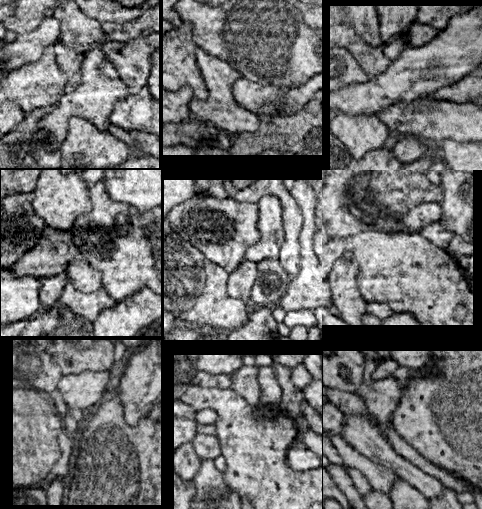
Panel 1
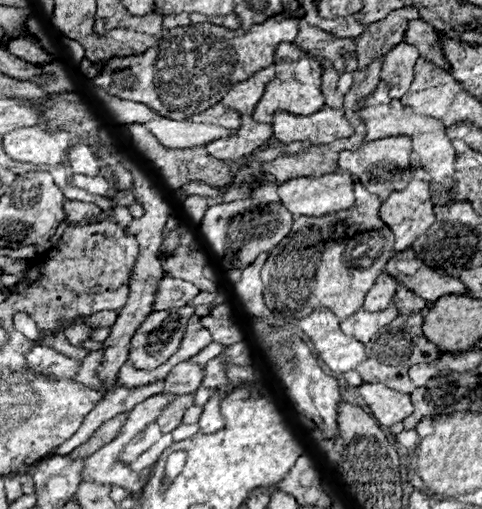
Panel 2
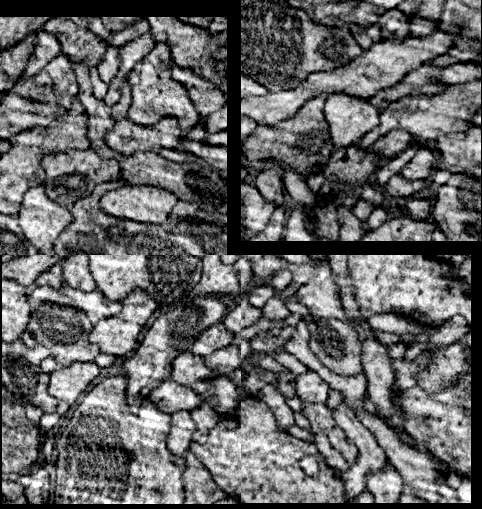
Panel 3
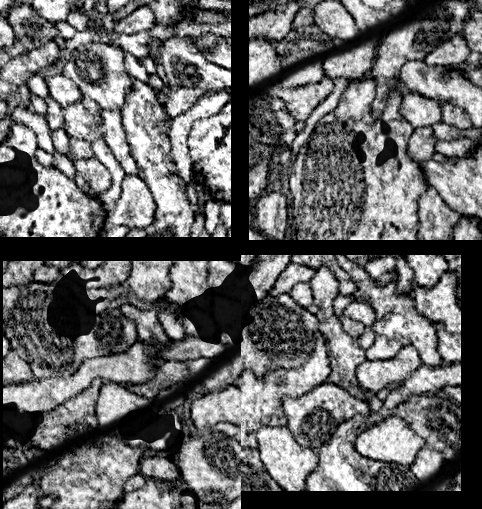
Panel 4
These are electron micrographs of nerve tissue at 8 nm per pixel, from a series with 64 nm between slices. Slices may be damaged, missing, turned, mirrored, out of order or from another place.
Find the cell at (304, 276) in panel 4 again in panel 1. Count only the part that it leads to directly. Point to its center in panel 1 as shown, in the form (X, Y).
(27, 48)

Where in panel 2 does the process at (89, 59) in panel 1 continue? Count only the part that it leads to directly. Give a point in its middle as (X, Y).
(383, 115)

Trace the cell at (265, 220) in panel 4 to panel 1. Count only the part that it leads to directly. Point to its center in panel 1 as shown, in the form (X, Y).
(55, 493)

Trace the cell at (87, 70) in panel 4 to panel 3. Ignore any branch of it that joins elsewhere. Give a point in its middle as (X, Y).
(345, 358)

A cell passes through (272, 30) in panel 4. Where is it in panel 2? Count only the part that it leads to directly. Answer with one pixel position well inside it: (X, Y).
(411, 273)

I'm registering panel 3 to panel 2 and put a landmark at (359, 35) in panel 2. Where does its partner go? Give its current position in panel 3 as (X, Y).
(98, 45)

